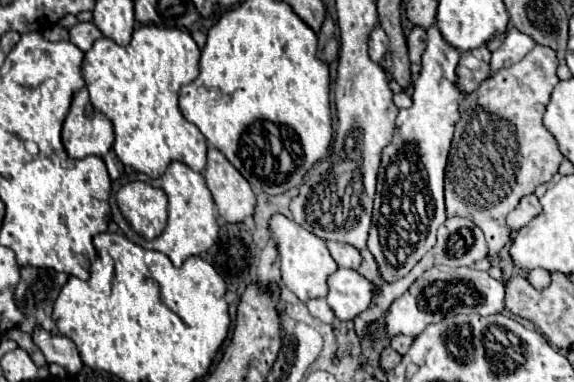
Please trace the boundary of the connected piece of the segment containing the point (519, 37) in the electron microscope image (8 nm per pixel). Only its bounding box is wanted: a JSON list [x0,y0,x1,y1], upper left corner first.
[491,26,535,74]

